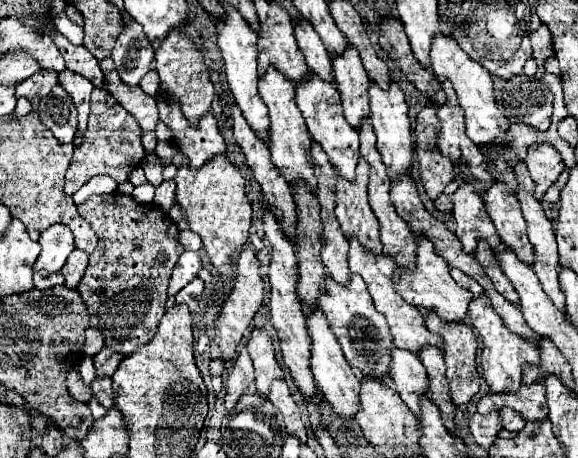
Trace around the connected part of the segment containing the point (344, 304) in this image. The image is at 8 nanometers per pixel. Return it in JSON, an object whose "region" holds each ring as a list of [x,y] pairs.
{"region":[[[351,274],[347,284],[339,284],[327,276],[319,290],[319,308],[327,316],[329,328],[337,336],[347,362],[363,374],[385,378],[389,372],[389,350],[393,346],[393,338],[385,318],[375,310],[365,282],[357,274]]]}

